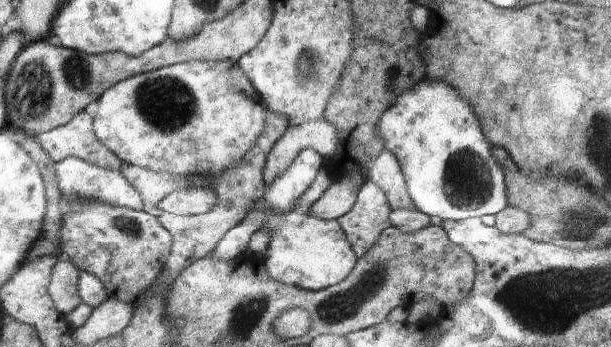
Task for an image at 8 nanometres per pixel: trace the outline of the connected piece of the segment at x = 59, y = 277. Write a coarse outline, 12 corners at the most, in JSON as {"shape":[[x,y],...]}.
{"shape":[[60,258],[53,266],[48,292],[60,314],[82,303],[79,269]]}

